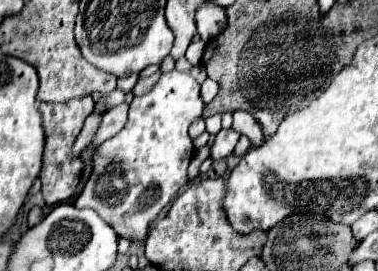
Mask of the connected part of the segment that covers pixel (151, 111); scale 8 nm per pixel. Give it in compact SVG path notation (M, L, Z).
M173 69L171 73L163 73L157 85L147 95L133 99L125 127L95 149L91 177L87 179L81 195L75 199L75 207L89 207L97 211L117 231L119 237L125 237L129 241L143 241L147 237L149 223L157 219L161 209L187 183L187 167L193 157L193 141L187 135L187 129L191 121L201 117L201 111L203 99L199 95L199 83L189 73L177 69Z

